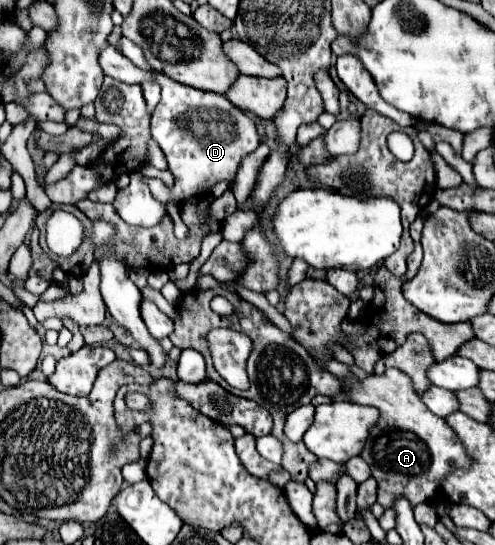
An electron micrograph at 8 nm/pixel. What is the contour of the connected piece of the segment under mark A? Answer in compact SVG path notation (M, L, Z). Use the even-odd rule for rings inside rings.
M390 369L384 375L370 375L366 381L352 385L348 399L372 405L380 411L380 421L370 431L360 455L370 465L372 477L378 483L378 503L382 507L392 507L396 497L406 497L412 507L430 501L436 503L434 499L442 495L444 477L472 463L458 435L448 427L446 419L434 415L424 405L406 373Z

